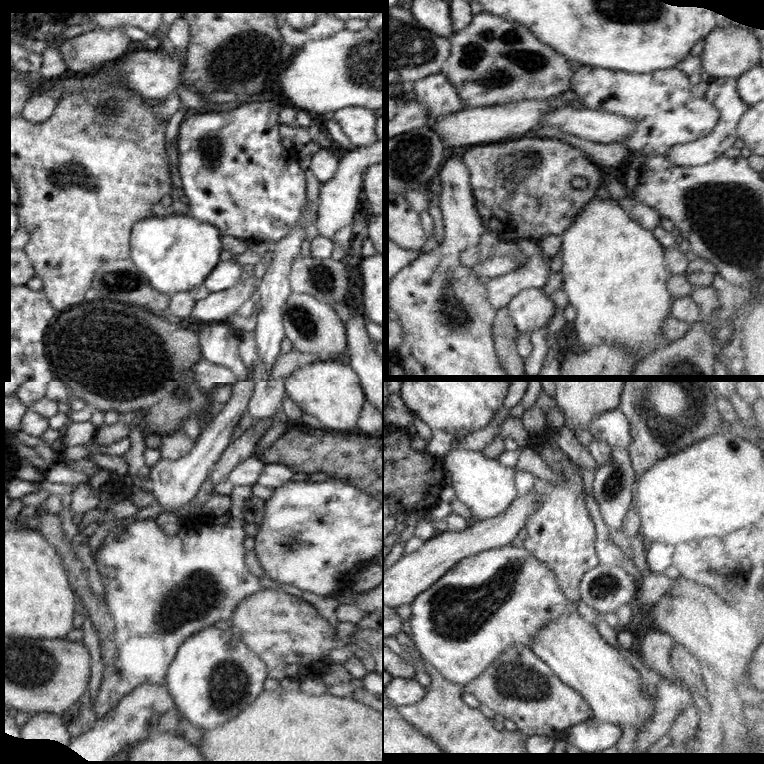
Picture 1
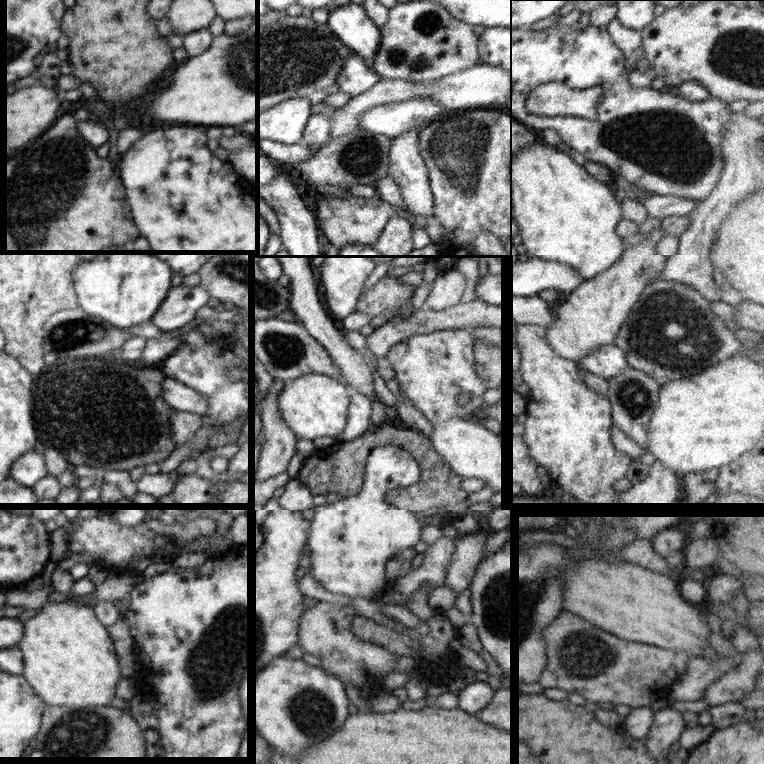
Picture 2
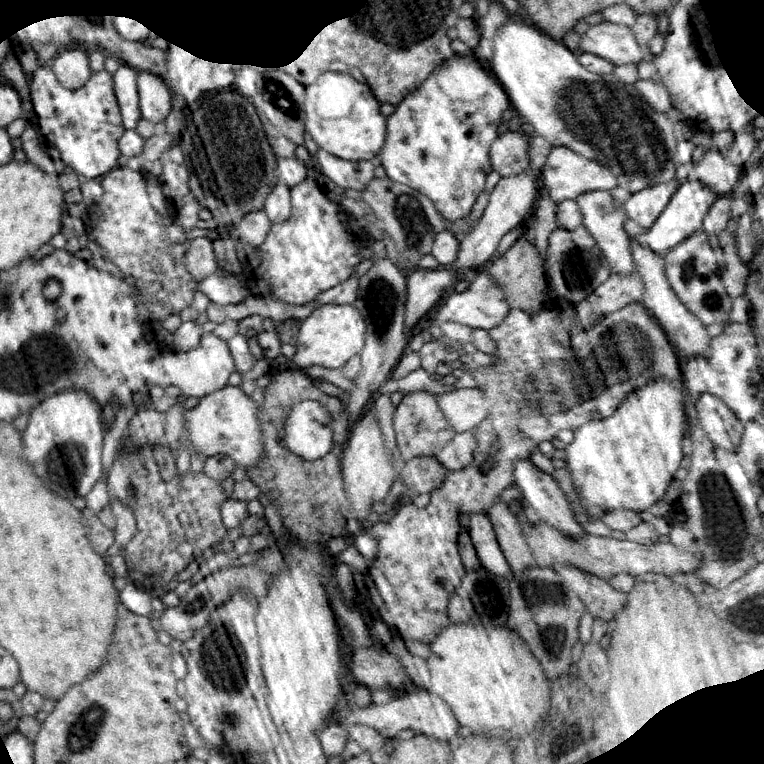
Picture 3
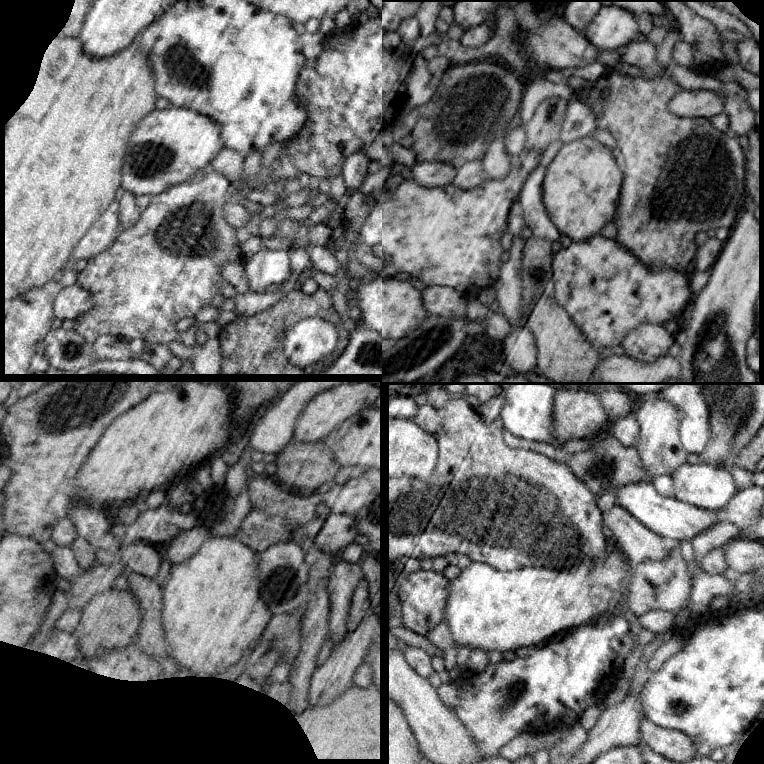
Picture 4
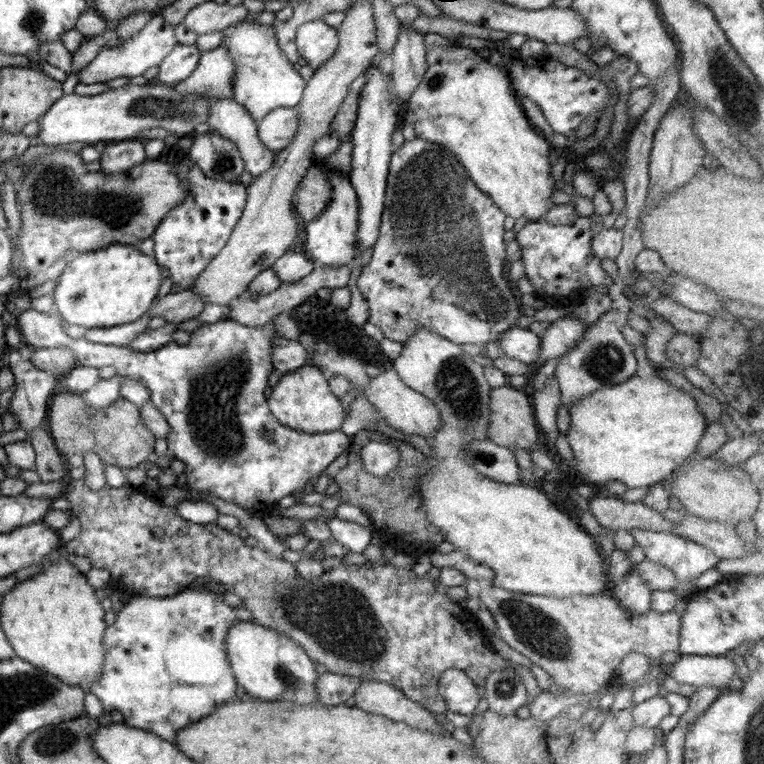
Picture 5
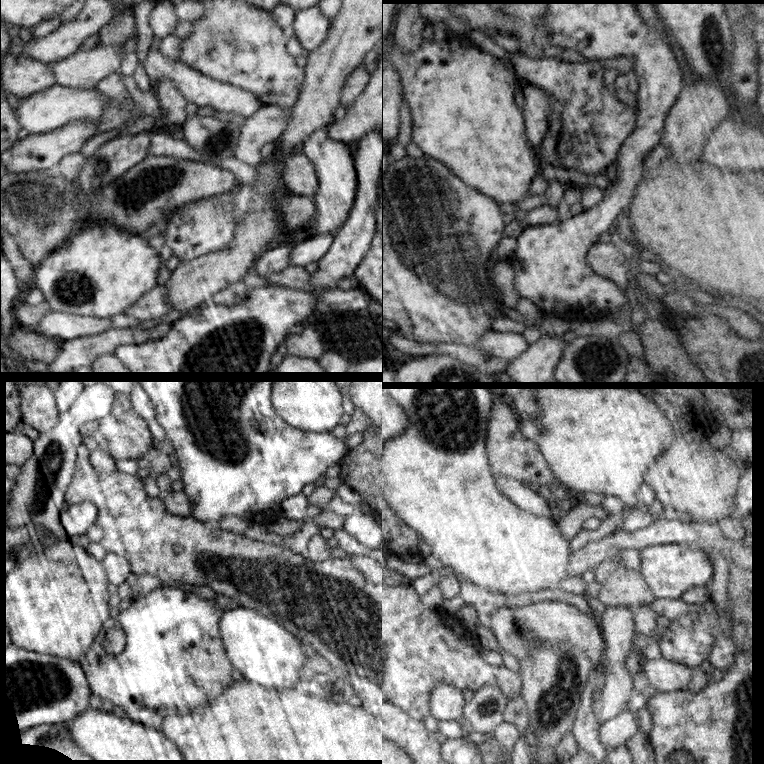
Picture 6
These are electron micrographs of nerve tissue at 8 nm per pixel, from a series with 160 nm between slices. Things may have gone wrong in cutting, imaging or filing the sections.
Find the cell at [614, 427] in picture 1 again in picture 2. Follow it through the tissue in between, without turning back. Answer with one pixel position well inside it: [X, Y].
[609, 360]

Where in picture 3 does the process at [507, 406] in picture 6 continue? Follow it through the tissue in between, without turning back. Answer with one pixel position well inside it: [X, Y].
[423, 475]

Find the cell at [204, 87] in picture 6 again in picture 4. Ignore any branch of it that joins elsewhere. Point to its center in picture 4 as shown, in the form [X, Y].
[627, 375]

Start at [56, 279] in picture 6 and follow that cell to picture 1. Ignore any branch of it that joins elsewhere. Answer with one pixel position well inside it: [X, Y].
[180, 253]

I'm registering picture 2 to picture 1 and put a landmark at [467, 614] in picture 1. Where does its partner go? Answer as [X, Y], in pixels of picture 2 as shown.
[527, 606]

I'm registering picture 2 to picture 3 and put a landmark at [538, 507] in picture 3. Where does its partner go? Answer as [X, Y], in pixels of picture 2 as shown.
[564, 290]

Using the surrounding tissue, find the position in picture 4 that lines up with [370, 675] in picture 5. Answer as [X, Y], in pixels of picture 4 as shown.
[131, 229]

